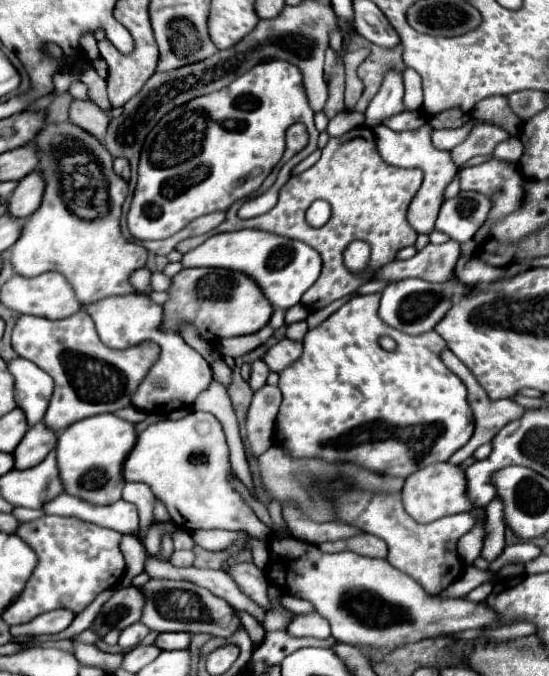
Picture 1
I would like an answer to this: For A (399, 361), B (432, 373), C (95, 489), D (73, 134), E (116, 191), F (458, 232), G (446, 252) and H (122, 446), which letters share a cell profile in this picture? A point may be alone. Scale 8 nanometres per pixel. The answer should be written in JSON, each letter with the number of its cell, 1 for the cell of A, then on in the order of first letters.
{"A":1,"B":1,"C":2,"D":3,"E":3,"F":4,"G":5,"H":2}

